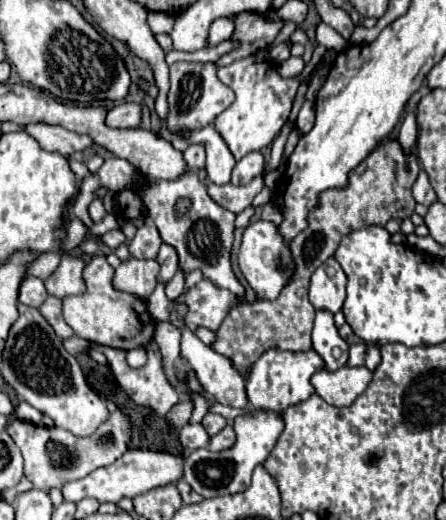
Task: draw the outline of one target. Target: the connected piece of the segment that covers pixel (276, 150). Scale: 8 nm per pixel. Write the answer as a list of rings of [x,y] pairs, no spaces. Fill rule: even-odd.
[[[287,124],[283,130],[281,130],[281,134],[277,136],[277,140],[273,142],[273,146],[271,146],[271,155],[270,155],[270,161],[266,164],[262,176],[265,178],[265,172],[267,170],[275,170],[277,169],[277,166],[281,164],[281,156],[283,156],[283,146],[285,146],[285,142],[287,142],[287,136],[289,136],[289,132],[291,132],[291,126]]]

